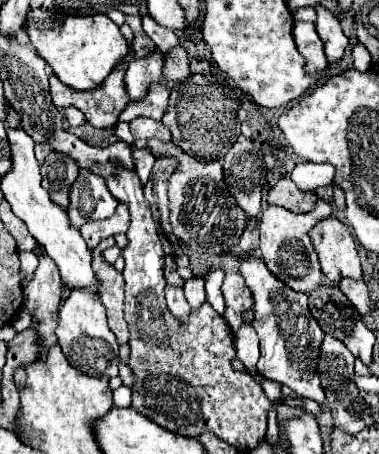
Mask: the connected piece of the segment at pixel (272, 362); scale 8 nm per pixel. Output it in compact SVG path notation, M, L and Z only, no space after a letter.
M241 256L239 272L245 278L247 288L251 290L255 300L255 318L251 326L261 340L261 358L257 362L257 370L265 378L289 386L301 398L311 398L317 404L323 404L325 394L317 376L317 356L323 340L323 330L309 312L307 296L303 292L289 290L285 282L275 278L263 258Z

